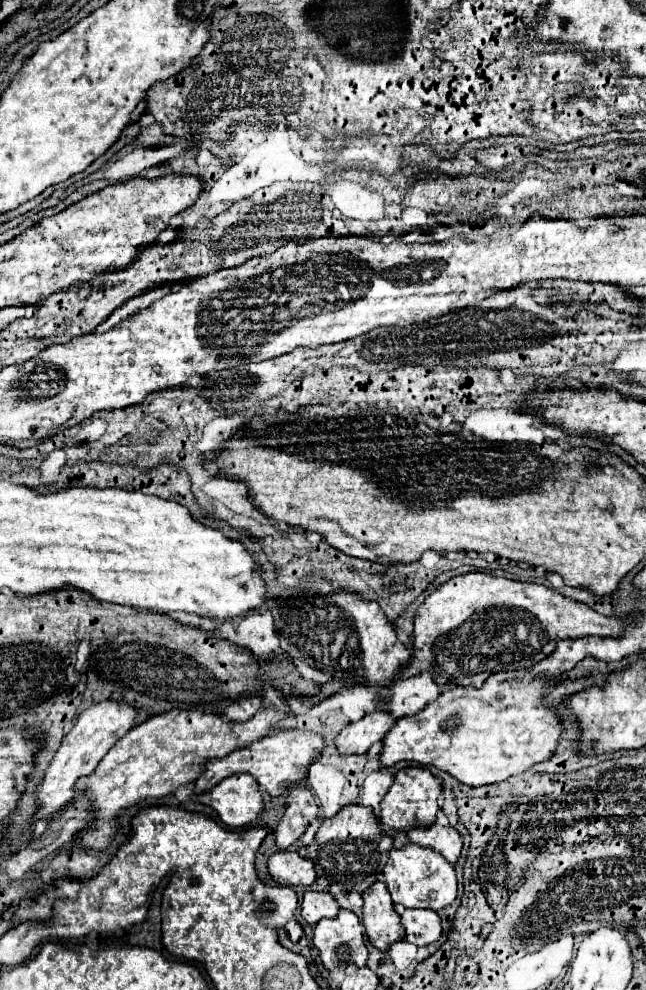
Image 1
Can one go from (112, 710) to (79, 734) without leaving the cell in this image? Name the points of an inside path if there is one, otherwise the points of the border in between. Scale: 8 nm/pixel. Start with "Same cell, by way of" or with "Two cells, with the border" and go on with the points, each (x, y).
Same cell, by way of (99, 725)

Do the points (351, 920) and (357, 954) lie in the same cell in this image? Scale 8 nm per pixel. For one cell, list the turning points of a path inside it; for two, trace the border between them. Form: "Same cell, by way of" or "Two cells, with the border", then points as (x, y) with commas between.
Same cell, by way of (347, 928), (358, 937)

